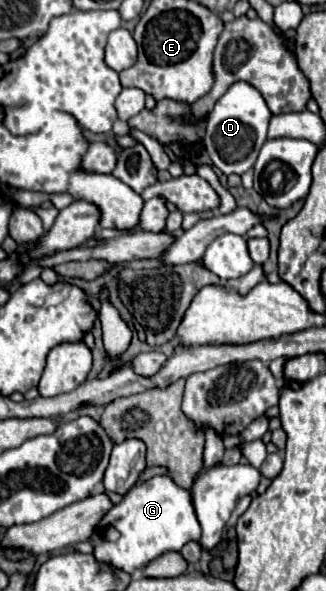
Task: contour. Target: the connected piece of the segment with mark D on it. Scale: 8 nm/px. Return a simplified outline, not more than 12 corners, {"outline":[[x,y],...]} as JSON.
{"outline":[[236,82],[206,120],[204,146],[224,174],[244,174],[272,112]]}

